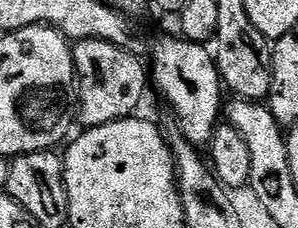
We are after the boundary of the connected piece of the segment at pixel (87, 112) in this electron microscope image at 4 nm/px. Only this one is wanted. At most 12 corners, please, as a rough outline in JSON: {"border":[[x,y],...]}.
{"border":[[100,39],[74,50],[83,126],[123,121],[148,89],[135,54]]}

